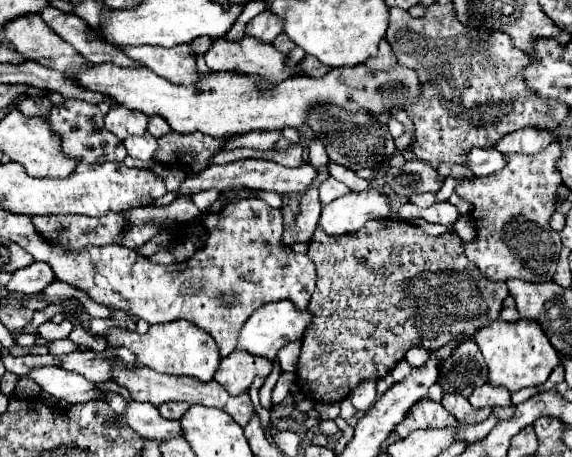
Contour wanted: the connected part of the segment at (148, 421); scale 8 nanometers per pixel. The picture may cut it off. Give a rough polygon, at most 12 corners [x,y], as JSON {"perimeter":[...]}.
{"perimeter":[[128,401],[118,423],[142,437],[168,441],[182,435],[178,419],[158,407]]}

